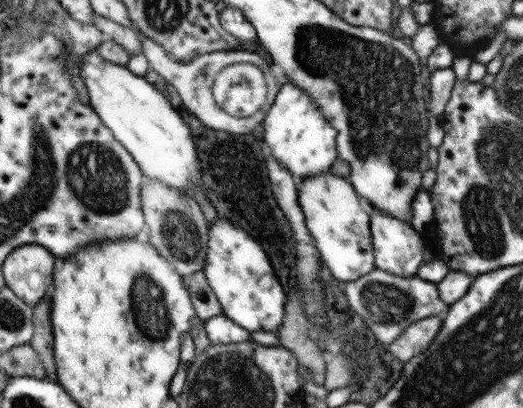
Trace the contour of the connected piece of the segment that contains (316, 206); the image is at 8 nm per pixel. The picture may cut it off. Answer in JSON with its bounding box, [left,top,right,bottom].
[298,172,375,281]

